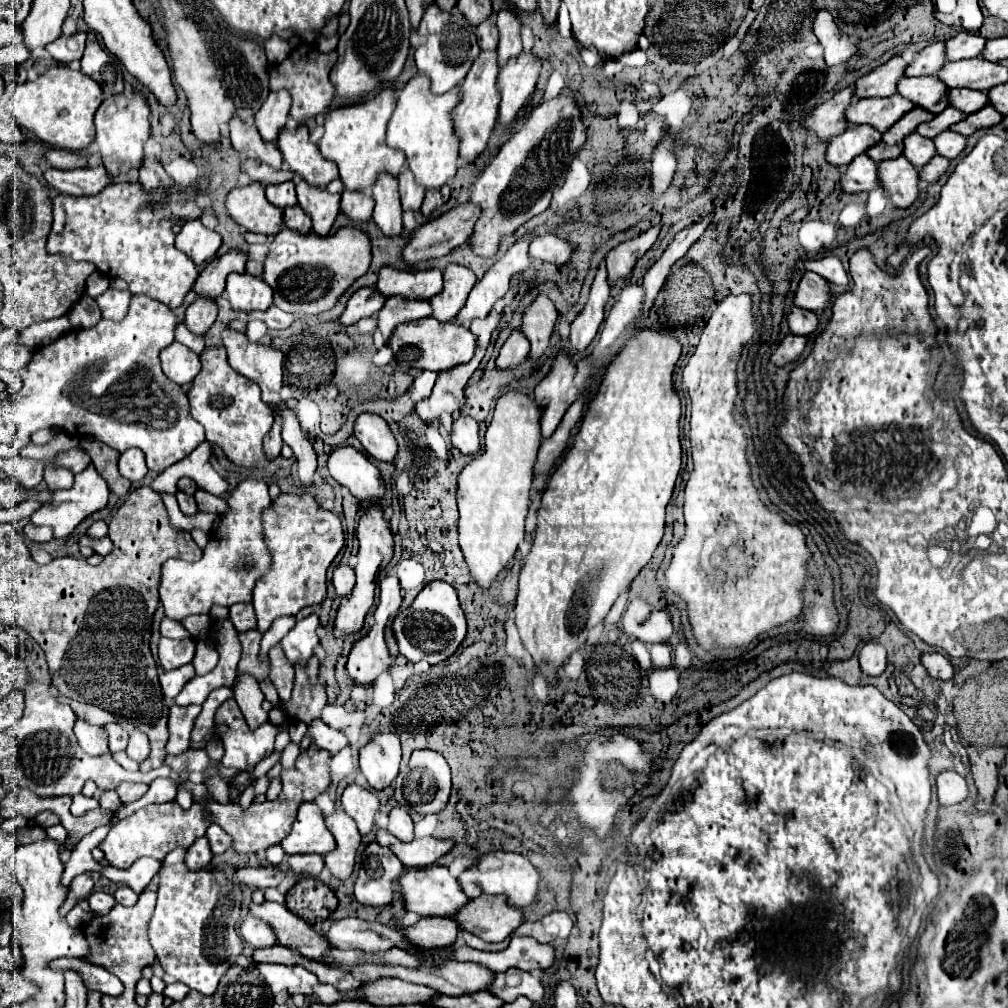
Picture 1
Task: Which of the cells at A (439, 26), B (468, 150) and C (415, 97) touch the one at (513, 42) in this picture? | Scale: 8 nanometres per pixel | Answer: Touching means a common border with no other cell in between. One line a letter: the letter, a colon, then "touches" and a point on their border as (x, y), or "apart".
A: apart
B: touches (496, 60)
C: apart

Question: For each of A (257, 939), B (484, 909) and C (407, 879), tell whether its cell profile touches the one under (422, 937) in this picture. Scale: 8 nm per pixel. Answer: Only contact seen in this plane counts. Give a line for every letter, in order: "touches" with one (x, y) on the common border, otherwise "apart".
A: apart
B: touches (455, 923)
C: touches (434, 916)

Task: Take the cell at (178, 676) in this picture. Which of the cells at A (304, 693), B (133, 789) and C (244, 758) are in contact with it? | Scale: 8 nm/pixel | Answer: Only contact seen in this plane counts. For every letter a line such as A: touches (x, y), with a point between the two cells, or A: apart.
A: apart
B: apart
C: apart

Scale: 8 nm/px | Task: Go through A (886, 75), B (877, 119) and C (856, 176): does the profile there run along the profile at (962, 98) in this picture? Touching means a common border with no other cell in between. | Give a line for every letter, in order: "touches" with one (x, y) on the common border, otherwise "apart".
A: apart
B: apart
C: apart

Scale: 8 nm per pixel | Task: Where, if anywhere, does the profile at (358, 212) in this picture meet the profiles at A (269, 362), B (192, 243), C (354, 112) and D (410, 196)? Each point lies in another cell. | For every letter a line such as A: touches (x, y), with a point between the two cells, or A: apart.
A: apart
B: apart
C: touches (356, 191)
D: apart

